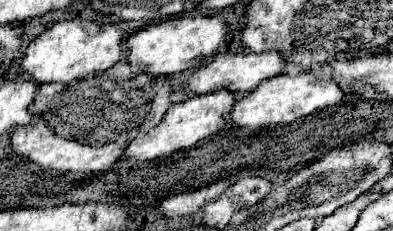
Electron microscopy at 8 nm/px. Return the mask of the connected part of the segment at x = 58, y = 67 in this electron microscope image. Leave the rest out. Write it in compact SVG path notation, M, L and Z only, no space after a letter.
M79 18L57 22L55 26L41 32L37 38L29 42L21 62L21 72L29 74L29 78L37 84L69 82L73 78L107 70L111 68L111 64L123 60L121 56L123 42L125 42L123 30L117 24L95 24L83 22Z

